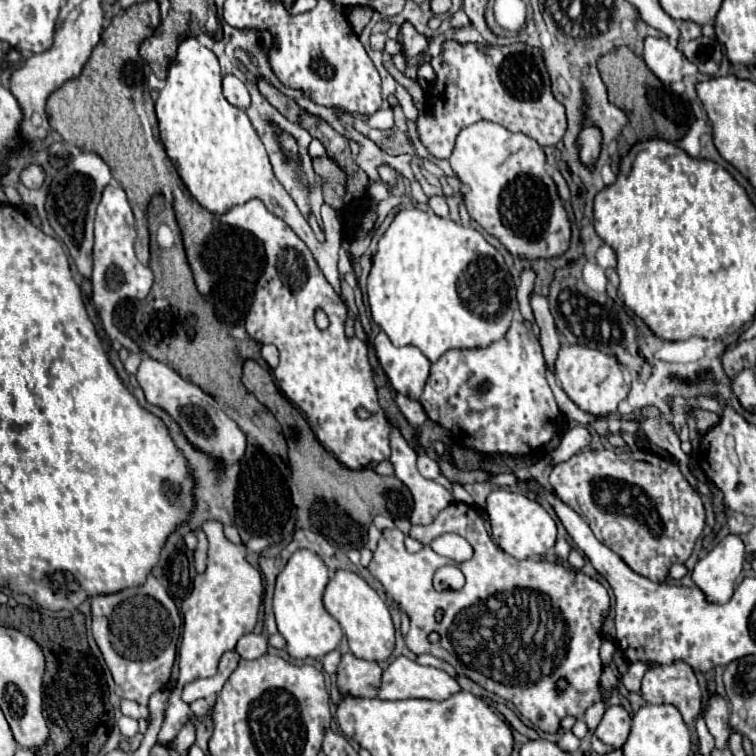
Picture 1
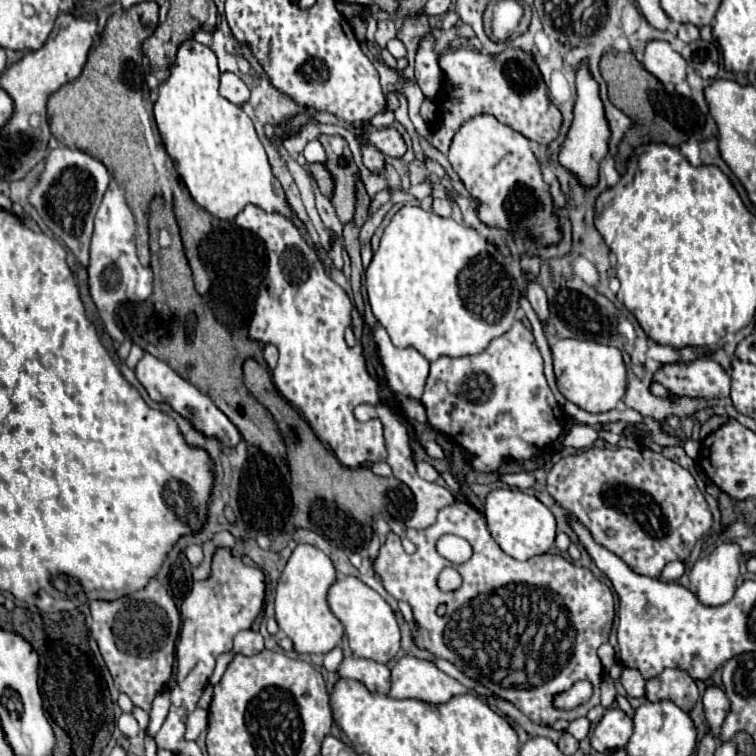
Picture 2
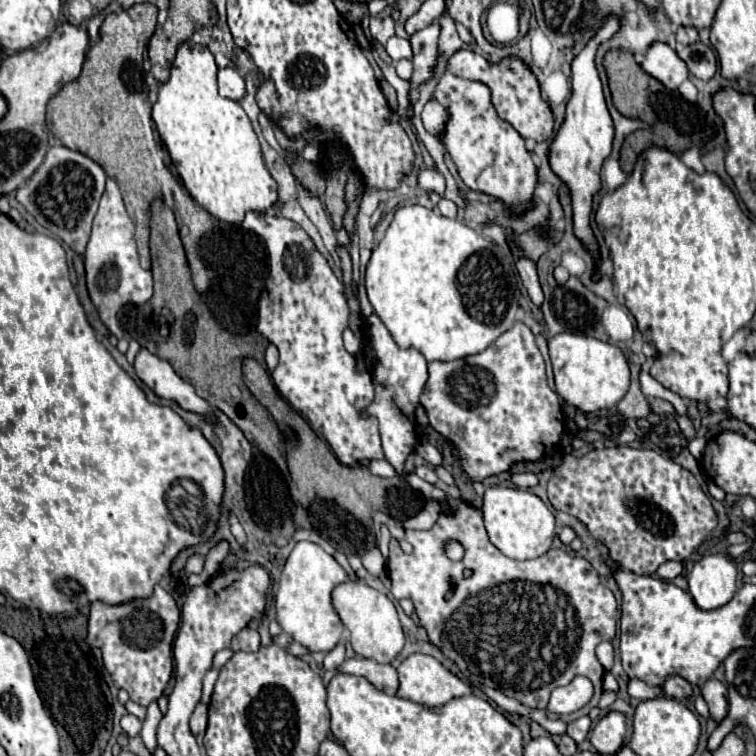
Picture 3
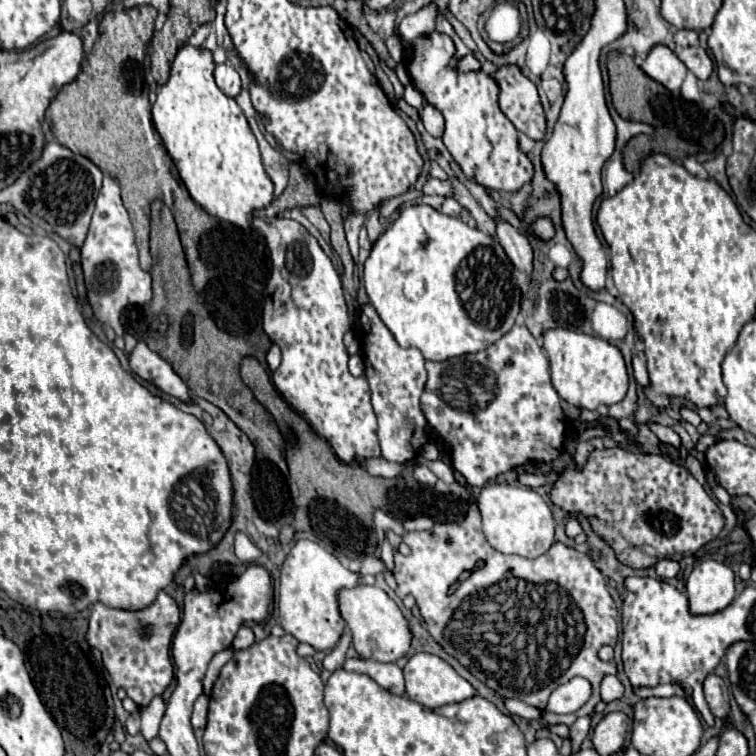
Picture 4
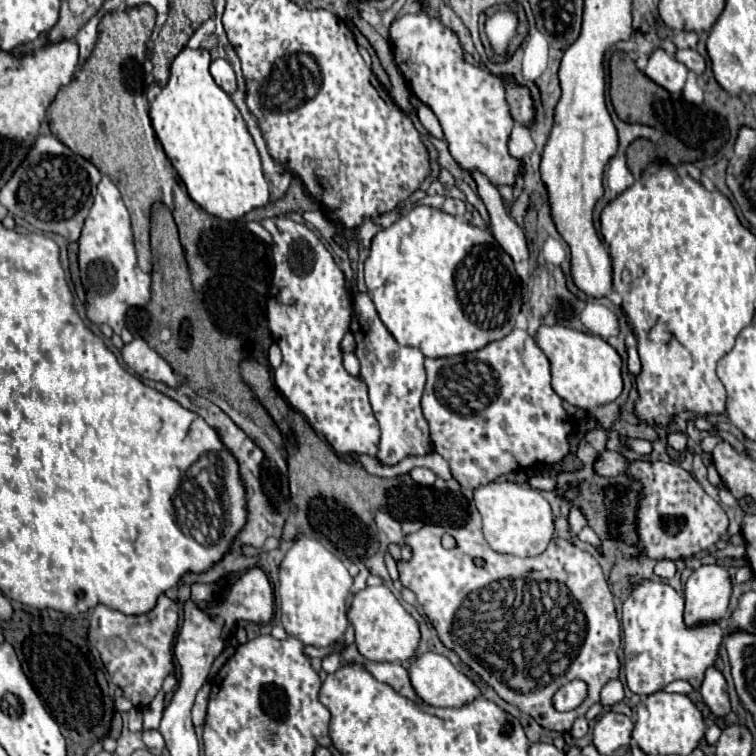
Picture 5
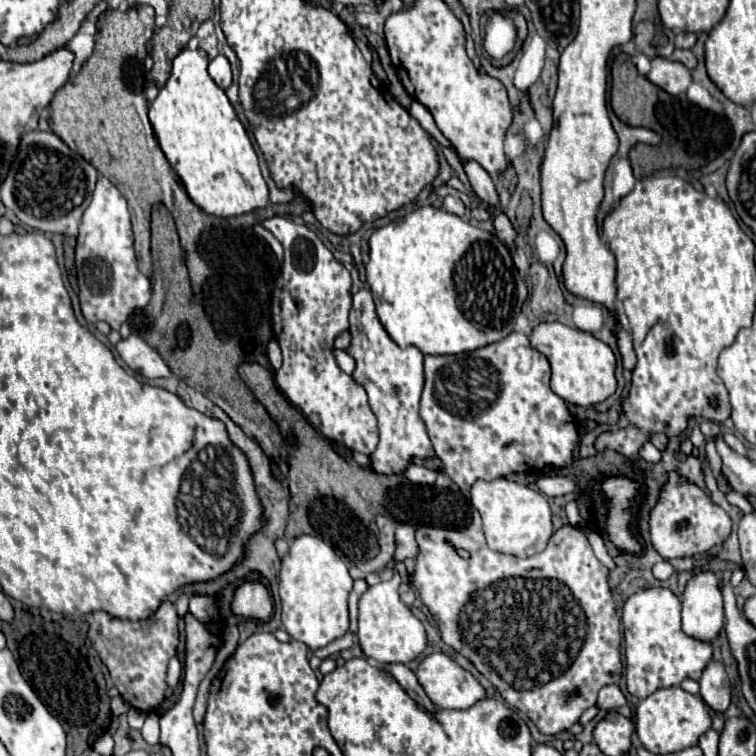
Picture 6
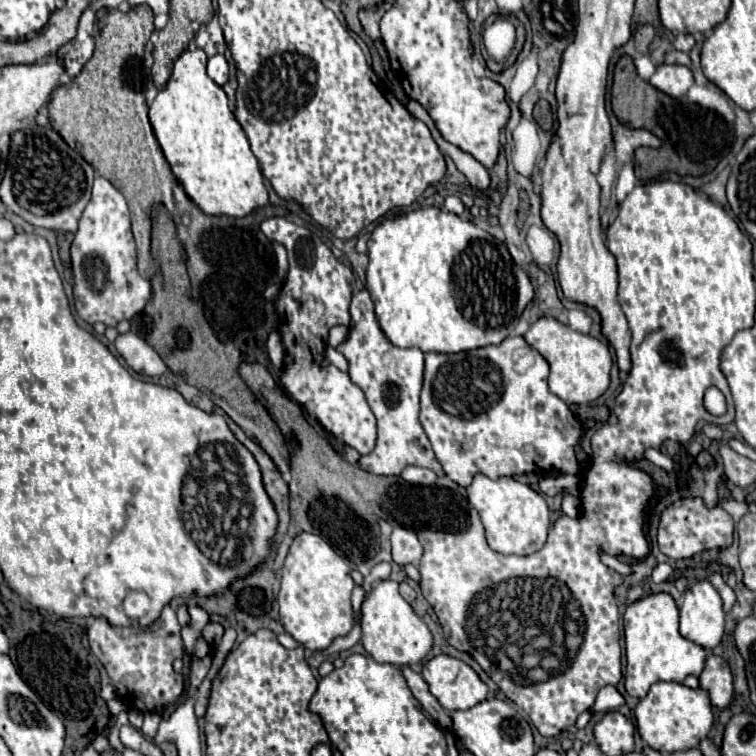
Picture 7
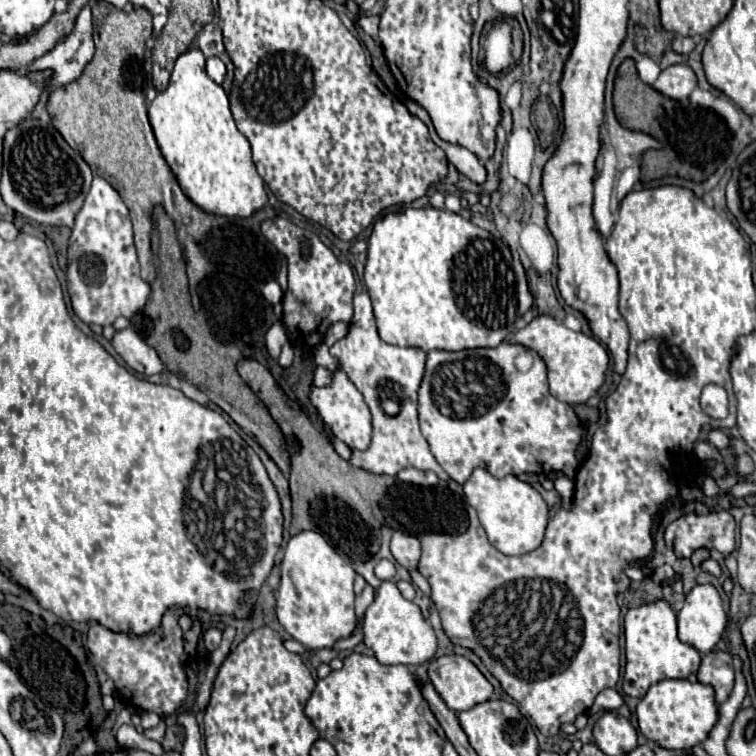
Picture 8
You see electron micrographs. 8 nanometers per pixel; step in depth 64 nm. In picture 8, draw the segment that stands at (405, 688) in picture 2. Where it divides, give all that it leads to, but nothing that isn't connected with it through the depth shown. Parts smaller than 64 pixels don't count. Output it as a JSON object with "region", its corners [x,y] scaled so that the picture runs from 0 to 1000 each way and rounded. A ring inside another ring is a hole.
{"region":[[[582,868],[569,876],[566,897],[601,942],[622,939],[651,921],[651,905],[614,868]]]}

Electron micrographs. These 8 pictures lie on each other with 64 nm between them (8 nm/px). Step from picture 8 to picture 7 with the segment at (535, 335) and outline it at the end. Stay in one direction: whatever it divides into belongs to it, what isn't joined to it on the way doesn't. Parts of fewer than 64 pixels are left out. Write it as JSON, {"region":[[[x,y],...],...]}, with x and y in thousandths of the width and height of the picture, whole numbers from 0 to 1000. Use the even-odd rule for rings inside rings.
{"region":[[[714,421],[701,437],[693,442],[696,452],[712,463],[728,481],[728,516],[754,534],[780,534],[791,529],[807,511],[807,489],[810,489],[810,468],[804,458],[778,442],[759,439],[754,431],[733,423]]]}

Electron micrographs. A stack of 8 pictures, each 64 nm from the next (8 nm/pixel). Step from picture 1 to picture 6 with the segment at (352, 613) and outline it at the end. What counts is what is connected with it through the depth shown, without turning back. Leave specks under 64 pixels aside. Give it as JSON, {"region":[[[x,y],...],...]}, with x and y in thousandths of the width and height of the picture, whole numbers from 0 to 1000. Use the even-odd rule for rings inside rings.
{"region":[[[503,770],[489,775],[474,796],[474,849],[479,862],[497,873],[500,878],[519,876],[542,876],[548,873],[563,854],[563,839],[558,823],[542,810],[542,804],[526,788],[526,770]]]}

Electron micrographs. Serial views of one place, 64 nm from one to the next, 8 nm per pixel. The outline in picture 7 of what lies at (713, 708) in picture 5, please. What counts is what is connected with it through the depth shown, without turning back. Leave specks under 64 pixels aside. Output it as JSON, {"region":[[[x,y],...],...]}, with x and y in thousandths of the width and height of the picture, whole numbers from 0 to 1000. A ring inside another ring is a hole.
{"region":[[[939,865],[934,870],[934,881],[923,894],[926,910],[937,915],[939,931],[950,939],[960,937],[968,926],[968,892],[958,870]]]}

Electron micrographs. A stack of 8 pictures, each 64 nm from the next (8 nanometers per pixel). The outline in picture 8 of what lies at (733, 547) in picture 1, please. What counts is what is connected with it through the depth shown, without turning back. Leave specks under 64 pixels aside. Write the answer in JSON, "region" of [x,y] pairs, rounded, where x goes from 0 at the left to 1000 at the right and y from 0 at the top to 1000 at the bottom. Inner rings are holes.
{"region":[[[942,772],[918,775],[905,794],[902,807],[897,810],[897,844],[907,852],[915,852],[923,862],[939,862],[958,839],[960,810],[955,802],[955,791]]]}

